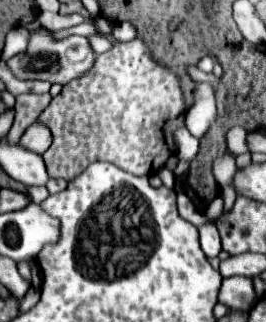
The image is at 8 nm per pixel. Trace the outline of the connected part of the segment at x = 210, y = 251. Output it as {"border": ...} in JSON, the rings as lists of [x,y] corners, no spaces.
{"border":[[[205,223],[199,229],[199,243],[201,243],[201,249],[203,253],[211,259],[211,257],[217,257],[219,251],[221,251],[221,239],[219,239],[219,231],[213,223]]]}

